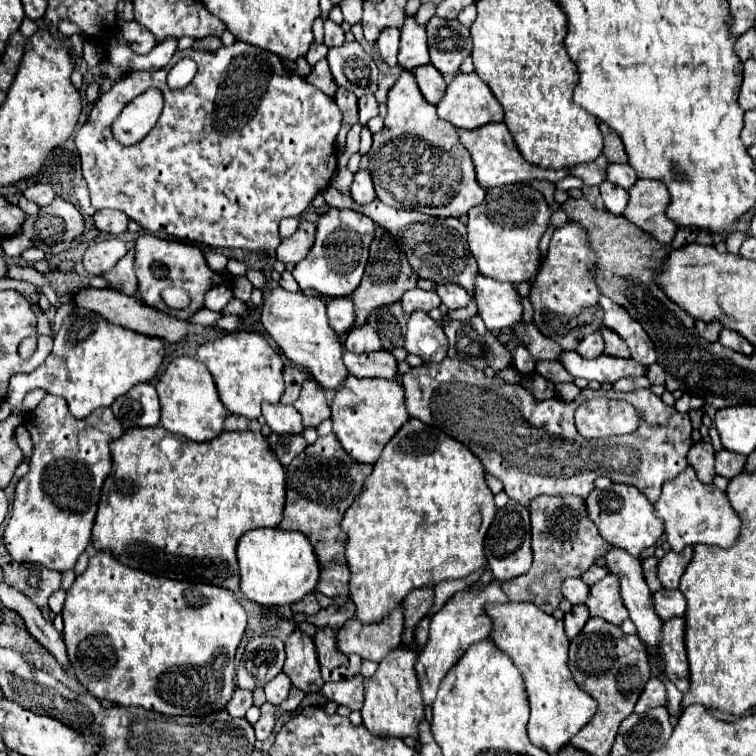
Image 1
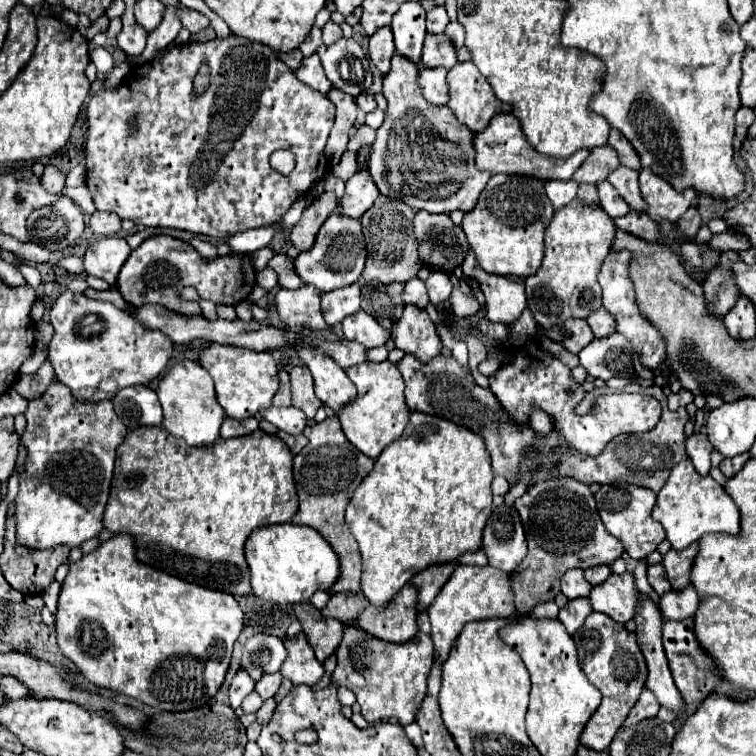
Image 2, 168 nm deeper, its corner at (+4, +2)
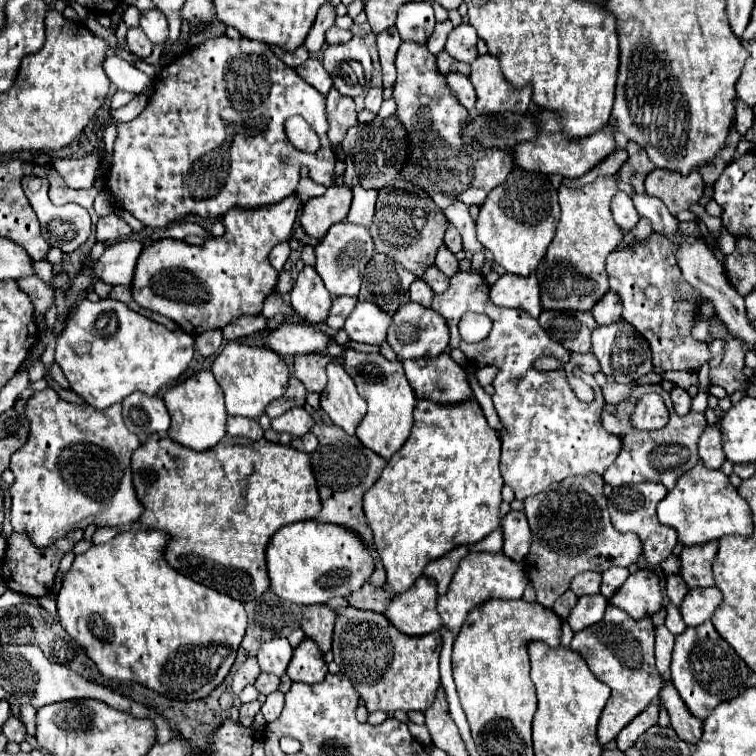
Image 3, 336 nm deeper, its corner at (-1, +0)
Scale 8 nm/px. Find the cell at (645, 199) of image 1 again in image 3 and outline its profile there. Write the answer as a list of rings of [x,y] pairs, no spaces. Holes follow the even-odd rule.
[[[653,169],[645,179],[645,193],[661,199],[671,215],[679,215],[701,199],[703,181],[697,169],[693,169],[687,177],[667,169]]]

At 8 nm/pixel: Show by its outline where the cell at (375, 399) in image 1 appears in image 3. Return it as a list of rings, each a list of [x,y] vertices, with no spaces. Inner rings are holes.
[[[353,349],[343,353],[343,365],[353,377],[357,391],[369,405],[365,417],[357,425],[355,435],[359,441],[363,441],[363,445],[367,445],[367,449],[375,451],[383,459],[389,459],[407,441],[413,427],[413,409],[417,405],[415,393],[403,373],[403,365],[401,361],[389,361],[383,355],[367,355]]]

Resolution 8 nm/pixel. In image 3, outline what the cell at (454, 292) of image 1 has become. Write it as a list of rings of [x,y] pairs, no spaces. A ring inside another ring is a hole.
[[[435,265],[425,271],[423,281],[425,281],[435,293],[445,293],[445,291],[447,291],[447,285],[449,285],[449,277],[443,275]]]

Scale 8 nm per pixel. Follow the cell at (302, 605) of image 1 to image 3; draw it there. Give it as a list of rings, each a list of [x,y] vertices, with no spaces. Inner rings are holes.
[[[309,605],[303,607],[303,619],[301,629],[309,639],[313,639],[323,653],[331,651],[331,639],[333,639],[333,625],[335,625],[335,613],[327,605]]]

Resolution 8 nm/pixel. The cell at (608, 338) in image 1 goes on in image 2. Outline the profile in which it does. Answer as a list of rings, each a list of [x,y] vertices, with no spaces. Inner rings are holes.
[[[604,307],[592,311],[592,313],[586,317],[586,321],[588,321],[588,325],[592,327],[594,337],[610,335],[610,331],[616,331],[616,321],[614,321],[614,317],[612,317]]]

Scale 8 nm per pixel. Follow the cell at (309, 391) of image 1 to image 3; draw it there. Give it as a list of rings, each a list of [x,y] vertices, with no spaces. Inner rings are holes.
[[[297,355],[295,377],[303,381],[307,391],[323,393],[325,389],[325,365],[331,361],[327,355]]]

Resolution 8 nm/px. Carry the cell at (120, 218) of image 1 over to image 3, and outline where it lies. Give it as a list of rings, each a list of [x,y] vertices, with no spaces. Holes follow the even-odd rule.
[[[115,213],[107,215],[107,217],[99,217],[97,221],[97,241],[119,241],[123,237],[131,235],[131,227]]]

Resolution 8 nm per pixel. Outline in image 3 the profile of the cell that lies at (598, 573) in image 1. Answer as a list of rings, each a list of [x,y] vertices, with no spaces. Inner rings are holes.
[[[615,567],[615,569],[607,569],[601,573],[601,593],[605,597],[611,597],[621,585],[623,581],[629,577],[629,571],[623,567]]]

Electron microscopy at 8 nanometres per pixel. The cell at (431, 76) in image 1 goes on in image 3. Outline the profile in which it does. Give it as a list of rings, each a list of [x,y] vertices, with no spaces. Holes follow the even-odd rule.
[[[455,71],[455,73],[447,73],[445,79],[447,79],[449,89],[451,89],[453,95],[457,97],[457,101],[459,101],[465,109],[473,111],[473,107],[475,107],[475,89],[473,89],[469,77]]]

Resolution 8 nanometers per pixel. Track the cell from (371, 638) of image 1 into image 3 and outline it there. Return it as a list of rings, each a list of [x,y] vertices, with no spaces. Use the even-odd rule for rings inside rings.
[[[419,577],[407,593],[399,593],[387,605],[385,617],[401,633],[409,637],[427,635],[441,629],[441,617],[437,613],[437,587],[429,577]]]

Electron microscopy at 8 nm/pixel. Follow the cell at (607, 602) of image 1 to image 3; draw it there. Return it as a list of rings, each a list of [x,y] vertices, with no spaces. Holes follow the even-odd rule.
[[[643,569],[627,577],[623,587],[607,601],[613,607],[623,609],[631,619],[651,617],[661,609],[659,575],[653,569]]]

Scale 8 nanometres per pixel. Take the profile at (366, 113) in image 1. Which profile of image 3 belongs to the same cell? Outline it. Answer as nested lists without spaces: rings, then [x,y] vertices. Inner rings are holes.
[[[373,87],[373,89],[369,89],[369,93],[367,93],[367,97],[365,97],[365,107],[369,109],[369,111],[373,111],[373,113],[377,113],[379,111],[379,107],[381,107],[381,103],[383,103],[383,89],[381,87]]]

